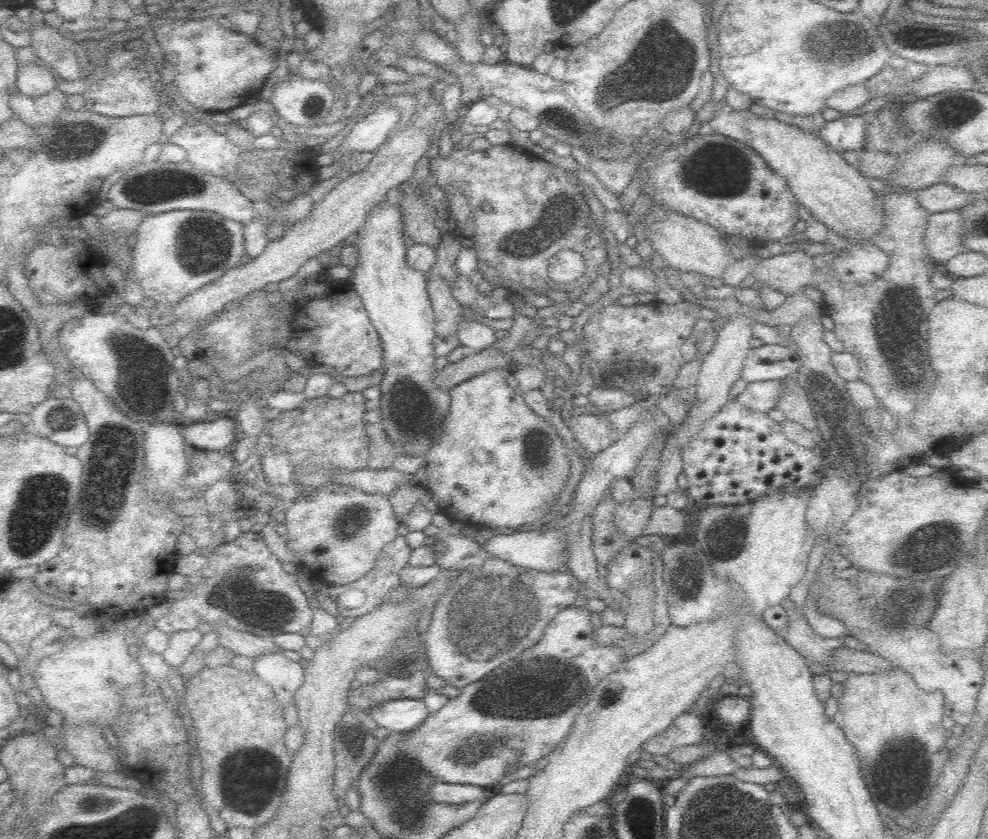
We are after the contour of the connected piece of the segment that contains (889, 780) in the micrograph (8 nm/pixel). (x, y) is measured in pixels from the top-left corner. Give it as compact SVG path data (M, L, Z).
M901 667L874 674L848 673L848 678L841 685L837 697L838 710L832 721L844 731L848 742L856 746L862 778L866 780L865 784L880 810L882 820L886 823L886 816L916 818L924 810L926 800L930 798L930 792L949 756L951 742L946 739L946 729L942 726L945 715L944 694L940 690L926 692L919 688L913 677Z

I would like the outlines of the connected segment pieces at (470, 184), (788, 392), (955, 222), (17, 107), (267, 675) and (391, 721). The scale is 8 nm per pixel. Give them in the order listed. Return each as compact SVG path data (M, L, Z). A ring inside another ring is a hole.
M512 144L492 146L488 150L472 151L470 148L452 150L446 158L435 157L430 161L430 173L436 178L435 186L442 191L446 188L459 188L474 206L474 244L472 248L478 253L477 267L482 270L484 279L496 282L497 277L503 276L510 281L509 290L520 290L521 287L530 289L529 296L535 296L540 289L540 295L550 290L569 292L575 289L586 291L592 287L599 276L599 266L607 260L607 248L601 235L598 221L588 206L590 189L581 183L581 177L569 176L567 170L559 168L555 162L546 162L530 151L513 148ZM562 249L579 252L585 258L585 272L568 284L554 282L548 275L549 260Z
M787 376L781 380L775 408L783 412L786 419L802 424L810 432L817 428L810 399L794 377Z
M960 211L938 212L930 215L923 238L928 260L935 264L946 264L952 257L964 252L962 233Z
M54 87L40 96L26 96L20 91L10 95L9 107L14 117L24 122L28 128L38 128L38 124L48 124L67 106L66 93Z
M284 650L266 652L254 658L254 672L266 680L268 684L276 686L276 690L290 690L288 682L294 678L294 690L302 684L302 668L296 662L290 662ZM294 674L294 676L292 676Z
M414 698L392 700L365 713L365 717L374 720L378 727L386 728L393 734L410 732L428 715L428 706L423 700Z

